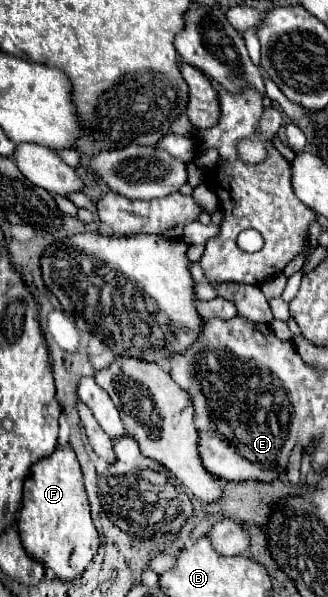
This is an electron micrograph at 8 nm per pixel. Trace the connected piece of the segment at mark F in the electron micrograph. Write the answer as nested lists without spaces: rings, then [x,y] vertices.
[[[70,444],[56,446],[50,456],[44,456],[30,468],[24,480],[24,498],[18,512],[18,528],[26,552],[32,558],[42,560],[44,568],[54,570],[54,574],[62,580],[78,578],[92,562],[100,542],[90,518],[90,504],[80,464]]]

